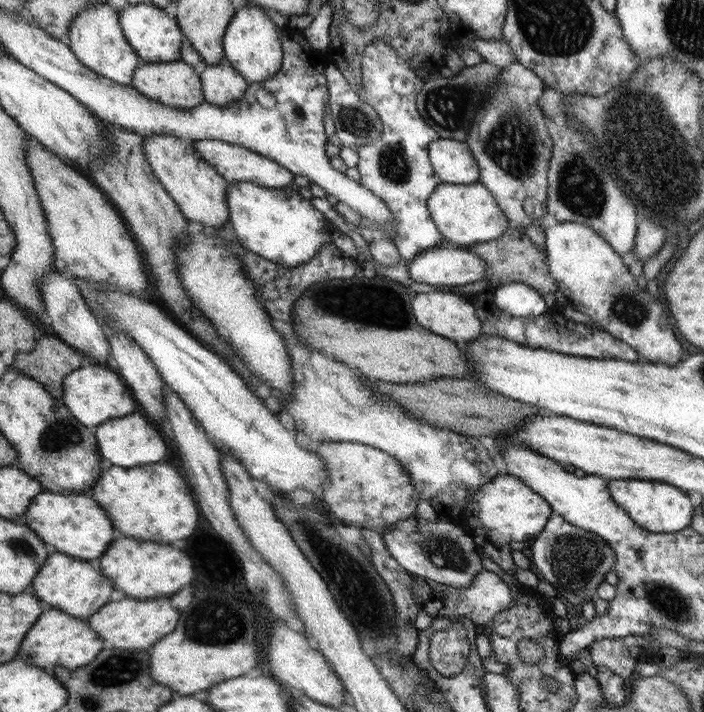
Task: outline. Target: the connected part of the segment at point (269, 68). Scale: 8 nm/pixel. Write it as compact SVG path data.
M239 7L225 30L224 60L243 75L246 82L269 80L281 70L281 64L284 62L280 29L262 9Z

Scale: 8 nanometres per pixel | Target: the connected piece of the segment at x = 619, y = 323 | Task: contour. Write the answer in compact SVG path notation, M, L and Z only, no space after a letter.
M564 221L559 222L545 231L545 255L548 259L549 274L556 280L561 304L568 304L574 310L579 310L590 316L599 329L609 332L616 338L627 342L648 362L664 363L676 366L682 360L682 346L674 332L674 320L666 314L666 306L660 300L654 300L646 294L646 290L638 289L637 280L630 273L621 255L606 242L605 238L584 223Z

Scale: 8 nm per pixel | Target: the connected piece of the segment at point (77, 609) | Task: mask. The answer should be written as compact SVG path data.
M58 551L46 557L45 564L38 570L30 587L42 602L48 602L53 608L82 620L93 617L94 613L110 602L110 594L116 589L113 582L101 573L97 561L72 558Z

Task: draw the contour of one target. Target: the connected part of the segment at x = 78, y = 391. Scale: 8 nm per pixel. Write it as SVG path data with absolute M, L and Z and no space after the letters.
M87 361L78 370L70 373L64 380L64 394L62 402L69 407L70 414L74 415L84 426L98 426L114 418L131 415L138 410L138 403L132 395L128 384L118 378L108 366L98 365Z

